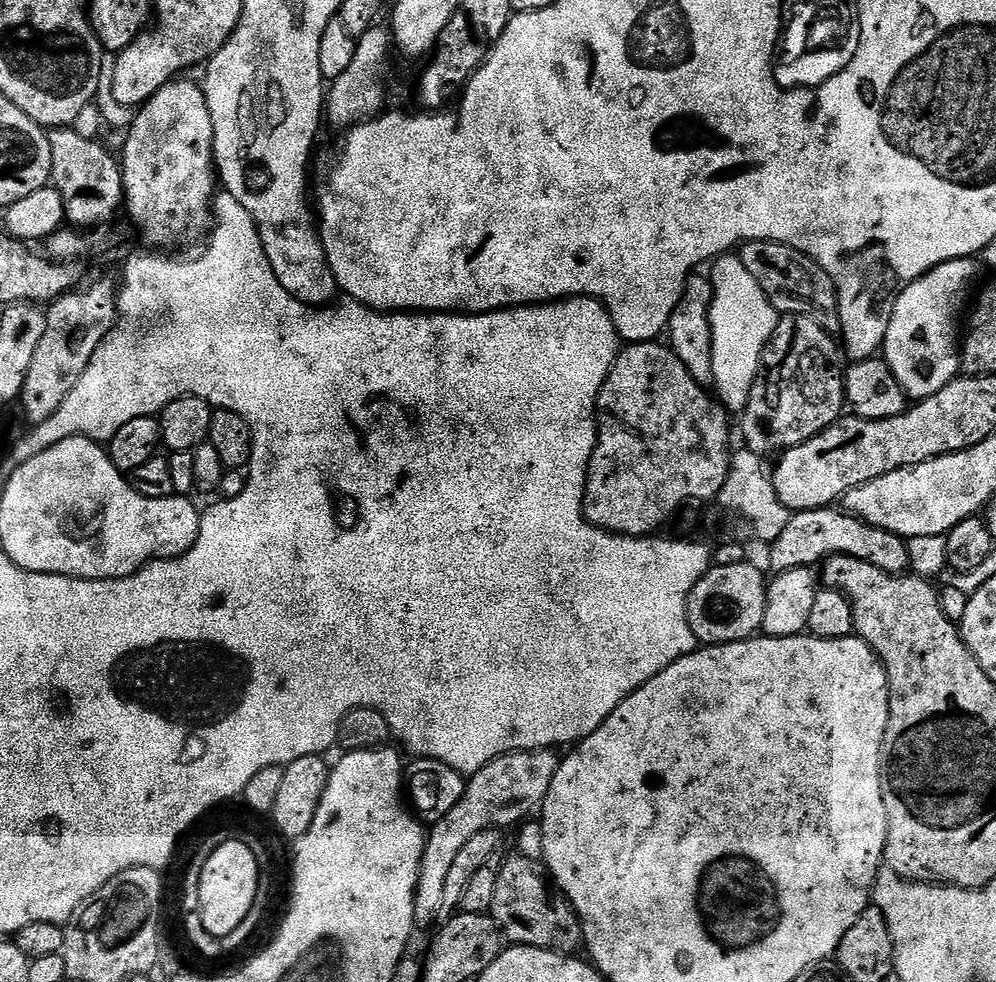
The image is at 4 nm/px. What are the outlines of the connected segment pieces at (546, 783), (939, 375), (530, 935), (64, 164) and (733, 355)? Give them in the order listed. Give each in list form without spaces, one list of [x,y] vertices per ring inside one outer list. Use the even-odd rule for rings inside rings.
[[[539,748],[536,752],[511,752],[490,761],[484,768],[473,771],[458,806],[454,806],[454,810],[450,810],[446,818],[431,825],[430,835],[424,845],[424,857],[420,863],[420,877],[416,887],[414,914],[417,925],[423,926],[430,923],[439,912],[442,912],[444,908],[442,894],[446,890],[446,877],[448,877],[450,866],[454,863],[454,858],[458,858],[458,850],[462,850],[462,846],[466,846],[466,842],[470,842],[474,834],[478,834],[483,828],[507,830],[511,824],[519,825],[528,816],[527,812],[535,813],[543,805],[546,794],[550,790],[550,782],[554,782],[554,774],[561,762],[561,757],[555,756],[556,754],[551,748]]]
[[[972,258],[947,260],[932,268],[924,276],[919,276],[910,286],[900,291],[900,296],[892,305],[890,330],[884,339],[882,358],[894,370],[904,392],[913,401],[919,402],[938,394],[942,386],[957,379],[962,372],[962,320],[964,303],[972,292],[972,283],[976,280],[976,263]]]
[[[513,854],[503,861],[490,915],[509,945],[565,954],[575,953],[575,948],[581,947],[582,933],[576,911],[556,887],[543,863],[528,856]]]
[[[75,127],[54,128],[48,132],[52,147],[51,187],[64,200],[64,214],[69,225],[88,230],[99,220],[108,220],[124,204],[124,173],[116,160],[99,144],[99,139],[83,136]]]
[[[725,254],[711,265],[712,353],[714,354],[715,395],[729,413],[743,413],[752,396],[752,381],[760,372],[760,359],[768,339],[776,332],[776,307],[766,298],[762,286],[746,270],[739,255]]]

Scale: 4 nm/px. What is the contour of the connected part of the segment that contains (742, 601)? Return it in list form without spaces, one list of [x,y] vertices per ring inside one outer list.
[[[752,562],[709,568],[688,596],[688,621],[697,641],[711,646],[753,639],[764,627],[768,585]]]

